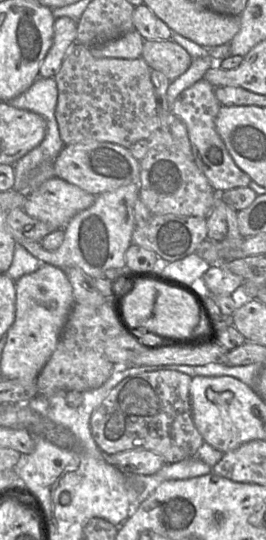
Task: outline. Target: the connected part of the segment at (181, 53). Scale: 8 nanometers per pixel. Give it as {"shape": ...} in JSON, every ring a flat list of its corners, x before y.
{"shape":[[144,40,142,56,152,70,162,72,170,82,182,75,193,58,179,44,169,40]]}

